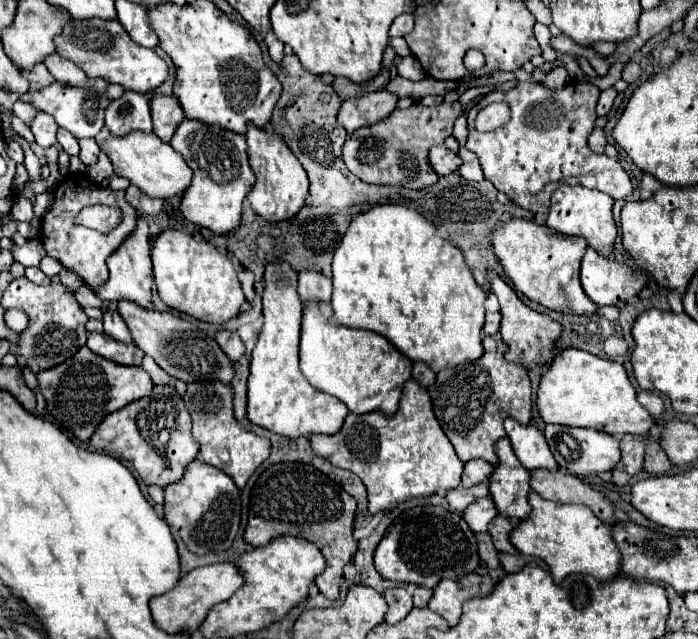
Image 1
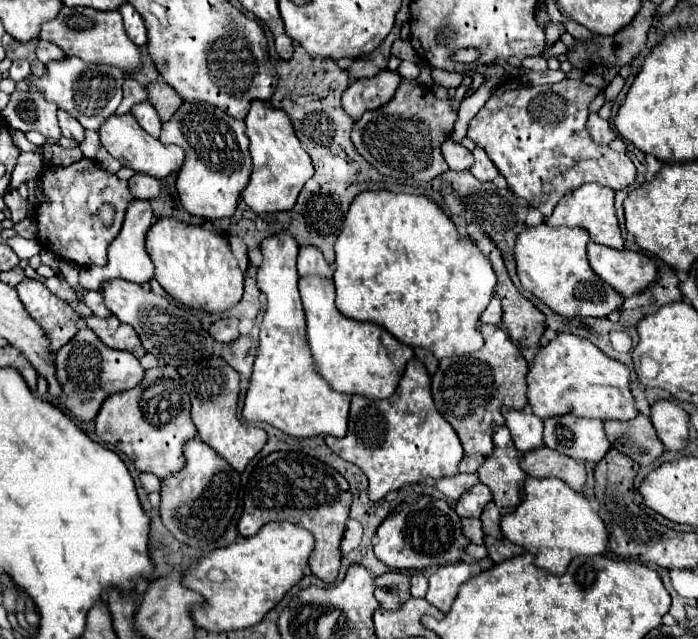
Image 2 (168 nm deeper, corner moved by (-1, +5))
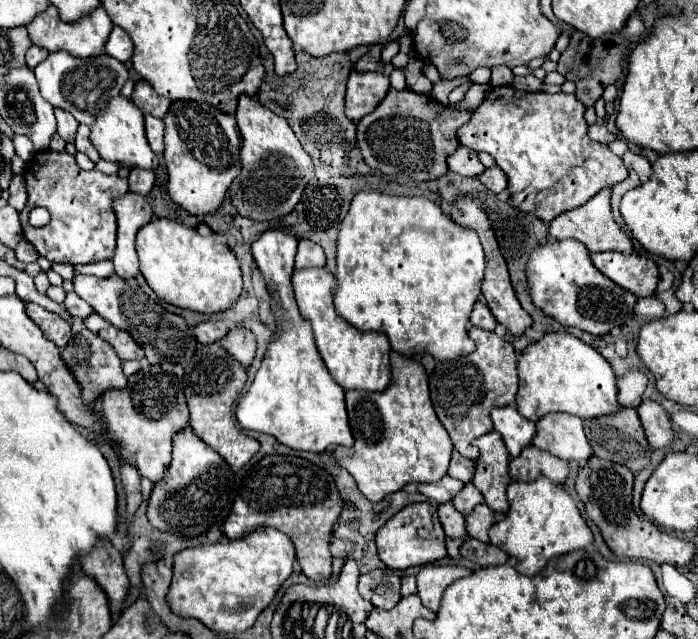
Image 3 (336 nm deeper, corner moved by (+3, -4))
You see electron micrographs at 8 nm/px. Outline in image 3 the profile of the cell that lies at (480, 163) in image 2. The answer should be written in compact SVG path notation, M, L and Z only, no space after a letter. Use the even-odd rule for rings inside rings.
M499 166L487 168L487 170L479 176L479 180L481 180L483 186L489 188L493 194L499 194L499 192L503 192L503 190L507 188L507 176L505 176L505 172L503 172Z

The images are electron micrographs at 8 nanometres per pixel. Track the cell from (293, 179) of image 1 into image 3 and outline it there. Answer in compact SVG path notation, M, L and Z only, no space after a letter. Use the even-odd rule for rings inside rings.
M241 96L237 106L237 126L243 138L241 172L229 186L229 196L237 212L251 220L273 220L289 214L301 200L303 188L313 178L311 156L303 150L285 118L261 106L257 98Z

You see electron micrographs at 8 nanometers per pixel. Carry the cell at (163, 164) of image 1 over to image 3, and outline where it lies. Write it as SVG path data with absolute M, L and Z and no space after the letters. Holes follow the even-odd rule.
M117 96L117 98L109 100L109 104L97 114L97 118L91 126L89 140L97 148L97 152L101 154L103 160L125 164L129 168L139 166L139 168L145 168L145 170L153 170L153 168L159 166L159 160L147 144L147 138L145 138L145 132L143 132L143 126L145 126L143 118L145 118L143 112L129 98Z

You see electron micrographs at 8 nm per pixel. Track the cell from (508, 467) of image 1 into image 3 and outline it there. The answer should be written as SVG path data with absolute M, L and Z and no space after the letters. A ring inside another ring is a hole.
M487 432L479 436L473 442L479 448L479 458L475 462L475 476L473 484L483 494L485 504L489 504L495 512L507 512L509 500L507 500L507 486L511 482L509 478L509 452L501 440L499 432Z

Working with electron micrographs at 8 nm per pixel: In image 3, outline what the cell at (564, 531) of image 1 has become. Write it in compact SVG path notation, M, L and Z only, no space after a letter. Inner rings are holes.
M539 476L533 482L511 482L507 486L507 498L509 512L501 522L495 522L489 528L489 538L495 546L517 558L517 570L521 574L539 574L551 556L569 554L593 542L593 534L587 522L561 484L555 484L545 476Z

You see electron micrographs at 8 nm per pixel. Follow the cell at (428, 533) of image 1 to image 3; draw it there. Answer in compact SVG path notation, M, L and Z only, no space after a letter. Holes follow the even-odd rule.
M417 502L405 506L393 518L389 518L377 532L379 558L391 570L407 570L411 566L425 566L447 556L445 550L445 532L441 528L437 508L429 502Z

